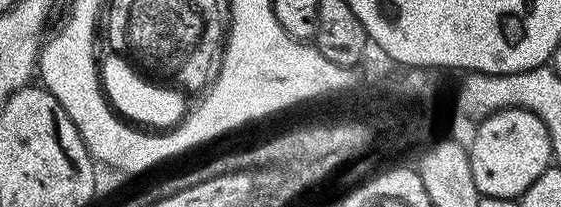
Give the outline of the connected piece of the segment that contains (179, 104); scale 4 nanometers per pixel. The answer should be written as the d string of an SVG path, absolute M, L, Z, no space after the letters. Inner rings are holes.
M109 53L109 56L98 58L96 76L100 79L99 93L102 101L107 101L107 109L111 109L111 117L133 126L139 131L163 129L172 131L187 114L185 99L180 90L160 82L152 83L144 79L129 63L130 60L121 53Z

